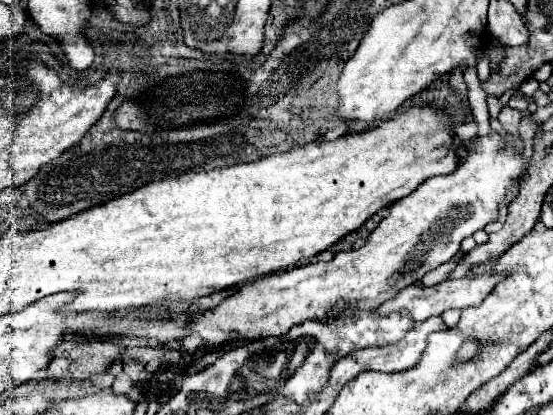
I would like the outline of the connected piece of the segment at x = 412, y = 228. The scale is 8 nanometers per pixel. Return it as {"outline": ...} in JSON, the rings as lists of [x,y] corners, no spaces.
{"outline":[[[497,133],[481,137],[451,175],[427,179],[413,193],[393,203],[389,217],[379,223],[359,251],[337,253],[329,263],[307,263],[245,283],[239,293],[227,297],[221,305],[193,315],[189,329],[201,335],[201,349],[217,349],[235,341],[283,337],[303,321],[325,323],[329,311],[339,301],[347,307],[375,309],[387,299],[393,299],[401,289],[421,281],[425,273],[437,269],[459,251],[463,237],[473,235],[497,219],[497,207],[505,201],[507,189],[517,185],[515,179],[525,175],[521,157],[523,141],[507,135],[507,151],[503,153],[503,149],[505,139]]]}

